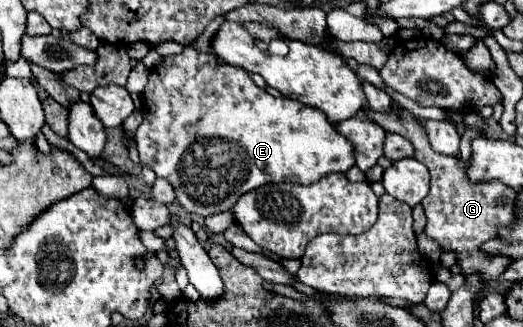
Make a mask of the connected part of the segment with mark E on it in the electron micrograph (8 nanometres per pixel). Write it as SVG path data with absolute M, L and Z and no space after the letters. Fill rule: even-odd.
M193 45L185 47L179 55L167 55L159 61L159 65L155 65L149 73L149 81L147 87L143 91L145 95L145 109L143 109L143 123L139 125L137 133L135 133L135 141L139 147L139 161L143 167L149 167L157 173L157 177L167 179L171 185L175 185L175 193L177 199L181 201L181 205L189 211L189 213L197 213L201 217L209 217L221 211L229 211L235 203L237 197L241 197L241 193L247 193L249 189L257 189L259 185L267 185L267 183L301 183L301 185L311 185L317 183L323 175L329 173L339 173L339 171L349 171L355 165L355 155L353 155L353 143L349 143L345 137L341 137L341 133L335 129L335 125L331 125L325 117L325 113L301 105L299 101L293 101L289 97L273 97L267 91L259 89L253 79L249 77L249 73L241 67L233 67L227 65L223 61L219 61L217 55L213 53L201 53L197 51Z

